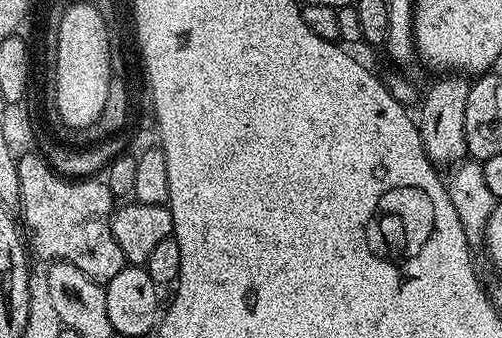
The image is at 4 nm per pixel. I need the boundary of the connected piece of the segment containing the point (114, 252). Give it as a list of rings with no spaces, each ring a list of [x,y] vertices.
[[[27,152],[18,159],[20,202],[17,210],[21,215],[21,225],[25,231],[26,241],[29,243],[30,253],[36,259],[48,264],[53,262],[73,264],[73,268],[81,268],[85,276],[100,284],[113,280],[113,276],[117,276],[117,272],[121,272],[125,265],[121,247],[117,245],[117,240],[113,240],[109,217],[117,202],[115,195],[108,188],[106,181],[96,180],[94,177],[82,180],[68,180],[61,177],[47,163],[42,153],[33,153]]]

